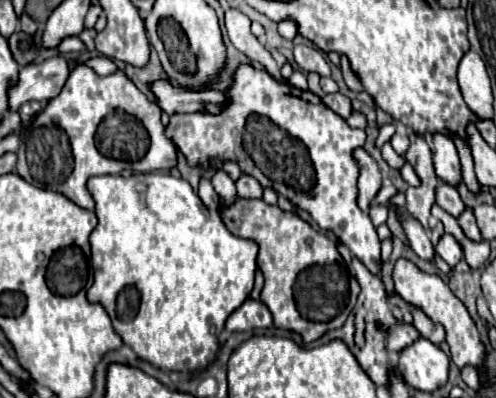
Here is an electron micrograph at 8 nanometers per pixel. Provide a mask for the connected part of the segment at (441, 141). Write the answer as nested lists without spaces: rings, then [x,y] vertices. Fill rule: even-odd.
[[[434,134],[434,166],[436,176],[444,184],[458,186],[462,182],[462,166],[454,142],[444,134]]]

